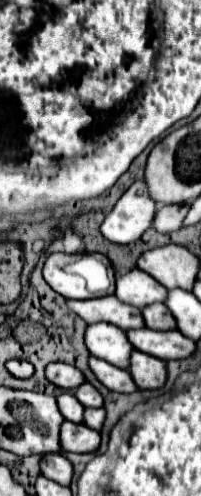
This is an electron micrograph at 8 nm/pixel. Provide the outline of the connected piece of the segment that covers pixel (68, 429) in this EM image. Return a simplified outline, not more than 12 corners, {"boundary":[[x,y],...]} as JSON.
{"boundary":[[64,421],[64,451],[90,453],[98,449],[100,433],[82,423]]}

